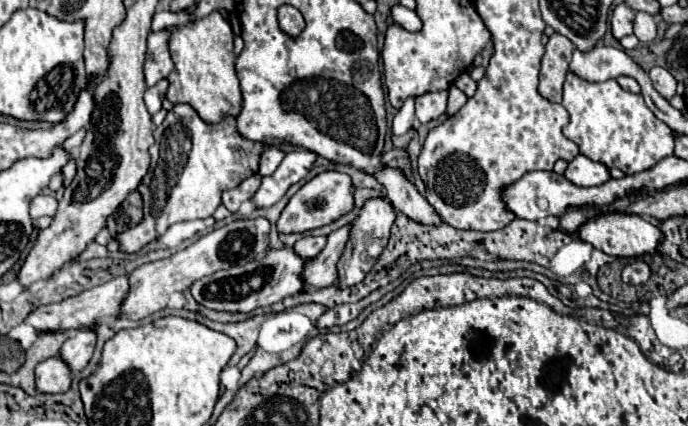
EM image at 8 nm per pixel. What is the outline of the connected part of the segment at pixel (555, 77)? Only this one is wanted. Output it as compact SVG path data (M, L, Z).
M553 34L545 46L541 60L541 78L539 94L549 102L561 102L561 90L567 76L567 66L571 62L571 52L575 50L573 42L561 34Z

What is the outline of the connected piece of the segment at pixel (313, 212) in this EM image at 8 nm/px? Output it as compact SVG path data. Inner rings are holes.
M337 170L321 172L315 178L311 178L307 184L303 184L293 194L293 198L287 202L287 206L283 208L283 212L281 212L279 220L277 220L277 230L281 234L307 232L307 230L331 224L331 222L335 222L337 218L345 216L351 210L353 210L353 184L351 184L351 176L347 176L343 172L337 172Z

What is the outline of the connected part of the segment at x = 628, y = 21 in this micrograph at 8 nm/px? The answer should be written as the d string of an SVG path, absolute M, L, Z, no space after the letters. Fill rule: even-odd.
M623 2L613 10L613 18L611 18L611 30L613 36L617 40L621 40L627 34L633 34L633 20L635 20L635 12Z

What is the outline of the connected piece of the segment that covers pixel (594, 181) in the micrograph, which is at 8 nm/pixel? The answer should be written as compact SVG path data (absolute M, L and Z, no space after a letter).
M583 154L575 156L567 170L565 170L565 178L575 184L575 186L601 186L603 182L607 182L611 178L609 168L603 166L603 162L595 162Z

